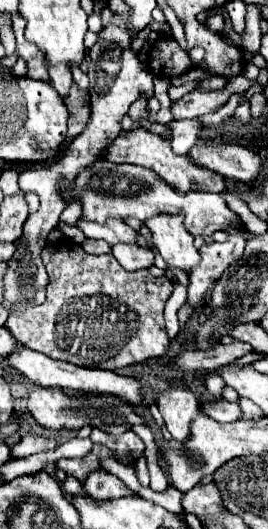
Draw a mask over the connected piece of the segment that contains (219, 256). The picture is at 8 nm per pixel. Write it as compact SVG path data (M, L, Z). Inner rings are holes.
M232 234L224 244L214 242L210 246L200 248L202 260L190 274L186 304L198 306L204 302L206 292L214 286L214 282L222 276L222 272L242 256L244 244L246 240L242 236Z

